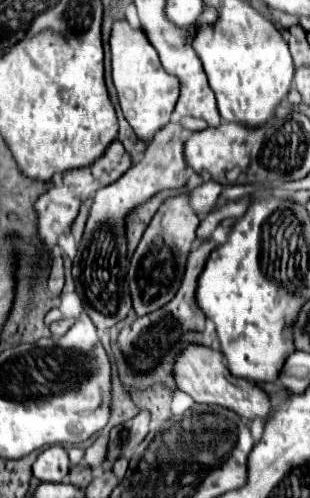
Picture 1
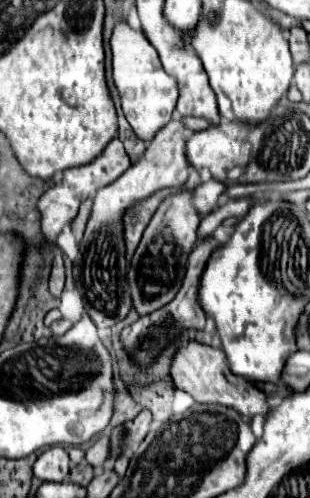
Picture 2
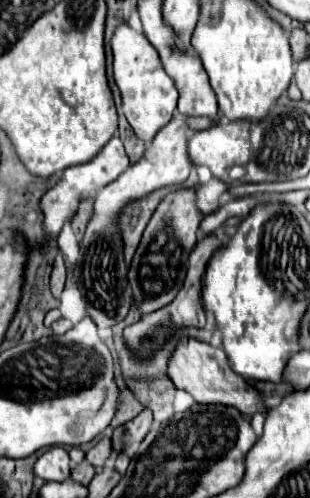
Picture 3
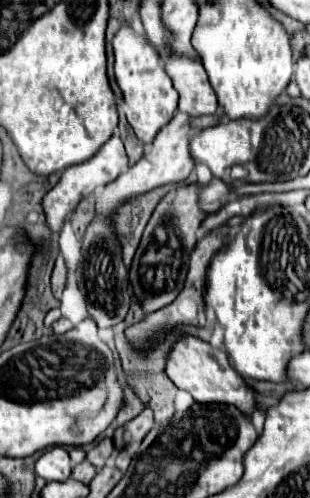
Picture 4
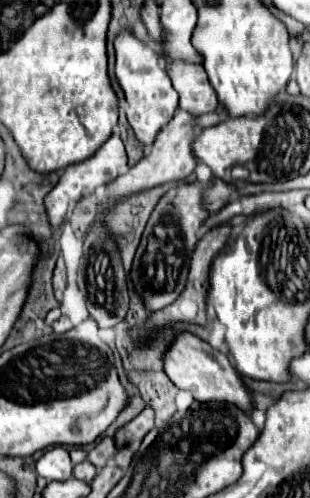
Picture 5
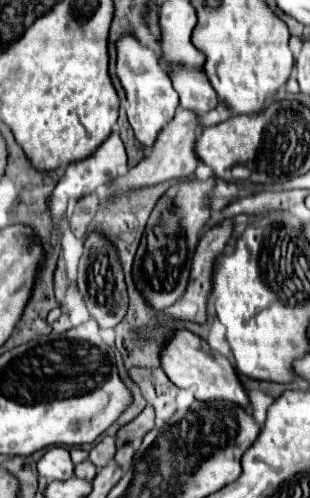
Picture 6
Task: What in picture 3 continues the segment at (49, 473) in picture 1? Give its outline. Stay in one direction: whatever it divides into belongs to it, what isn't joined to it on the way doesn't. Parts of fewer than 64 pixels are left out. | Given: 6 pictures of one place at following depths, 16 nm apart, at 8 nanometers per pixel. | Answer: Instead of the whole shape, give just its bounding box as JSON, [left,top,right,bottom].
[34,446,70,482]

